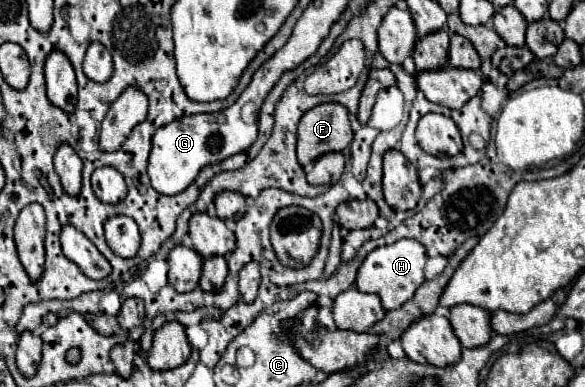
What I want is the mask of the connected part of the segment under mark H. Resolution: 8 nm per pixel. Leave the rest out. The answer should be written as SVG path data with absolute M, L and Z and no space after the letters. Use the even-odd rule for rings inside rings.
M400 239L392 245L374 249L362 263L358 277L356 277L356 289L364 293L378 293L382 299L382 307L386 311L402 307L414 291L424 283L424 267L426 267L426 247L414 239Z

